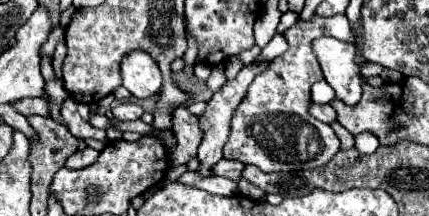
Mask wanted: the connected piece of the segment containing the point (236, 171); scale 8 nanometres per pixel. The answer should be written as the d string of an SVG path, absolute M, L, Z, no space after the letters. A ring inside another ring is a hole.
M219 160L215 166L213 166L213 170L211 170L211 174L213 176L225 176L225 178L229 178L229 180L239 180L241 178L241 170L243 170L243 164L241 162L233 162L233 160Z

